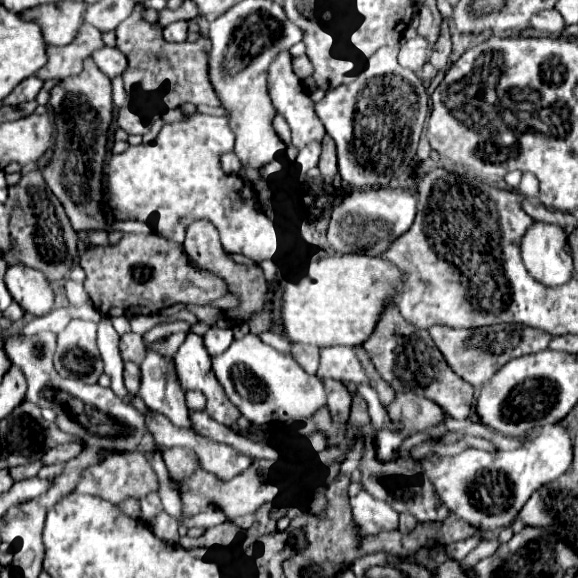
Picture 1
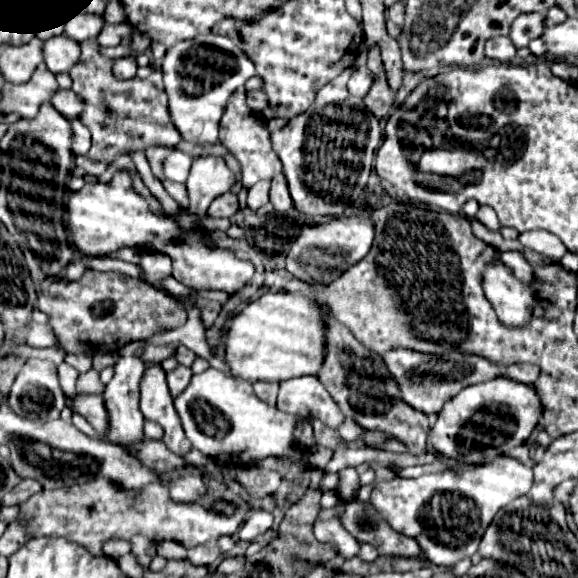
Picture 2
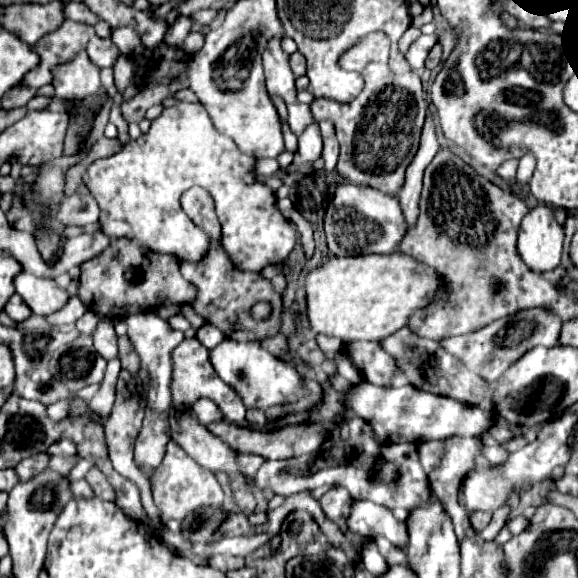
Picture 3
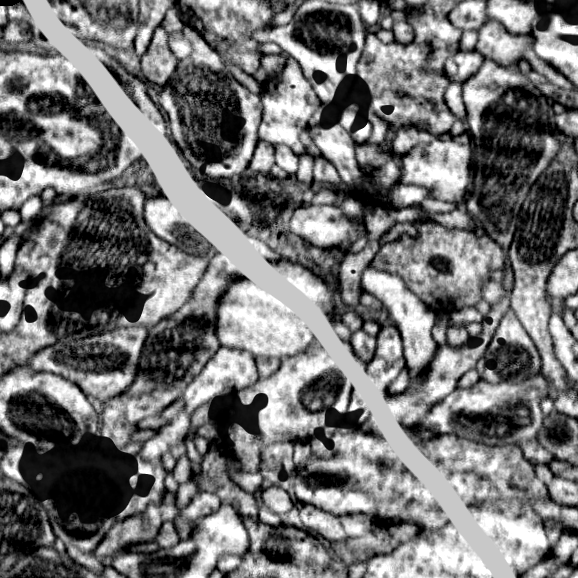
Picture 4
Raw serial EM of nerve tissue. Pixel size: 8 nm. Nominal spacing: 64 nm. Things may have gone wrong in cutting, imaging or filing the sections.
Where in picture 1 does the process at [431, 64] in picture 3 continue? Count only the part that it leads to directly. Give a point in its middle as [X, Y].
[439, 55]

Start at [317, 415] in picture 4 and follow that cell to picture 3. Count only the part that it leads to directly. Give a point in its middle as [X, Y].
[262, 381]

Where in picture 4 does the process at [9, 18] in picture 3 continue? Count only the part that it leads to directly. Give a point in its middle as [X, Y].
[516, 15]

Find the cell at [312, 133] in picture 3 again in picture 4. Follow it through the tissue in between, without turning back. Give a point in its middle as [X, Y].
[287, 161]

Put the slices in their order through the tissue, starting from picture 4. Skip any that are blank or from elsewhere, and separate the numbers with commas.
4, 2, 1, 3

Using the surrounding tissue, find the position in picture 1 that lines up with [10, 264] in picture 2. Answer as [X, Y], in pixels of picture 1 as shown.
[55, 225]

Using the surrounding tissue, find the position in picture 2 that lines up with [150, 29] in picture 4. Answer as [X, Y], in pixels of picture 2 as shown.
[386, 64]

